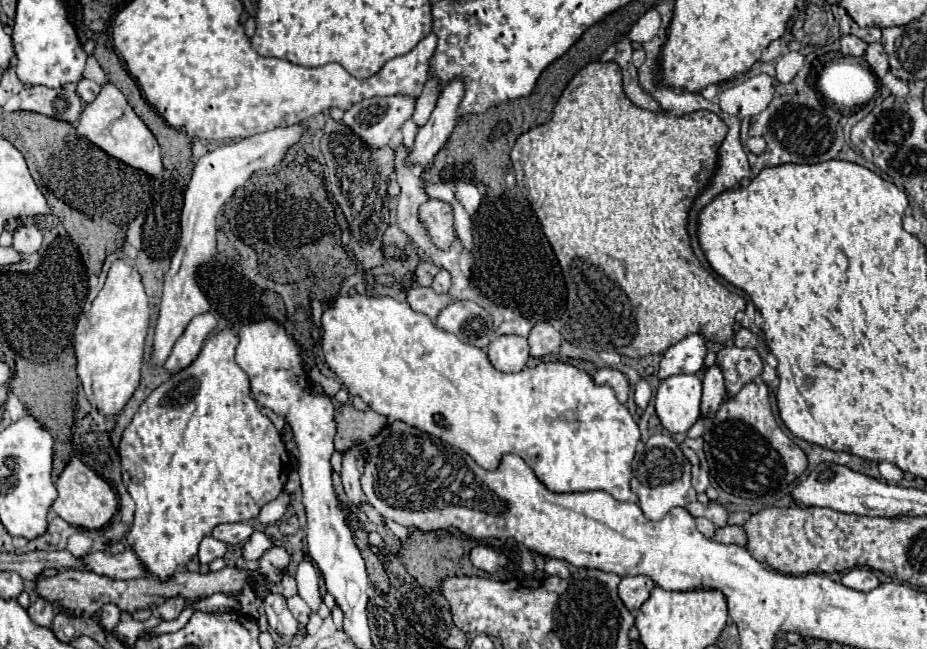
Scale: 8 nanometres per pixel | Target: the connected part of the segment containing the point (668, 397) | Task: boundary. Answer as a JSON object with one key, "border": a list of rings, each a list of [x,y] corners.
{"border":[[[673,375],[661,381],[657,393],[655,393],[655,409],[661,425],[669,433],[687,433],[689,427],[699,419],[701,415],[701,389],[703,381],[699,375]]]}

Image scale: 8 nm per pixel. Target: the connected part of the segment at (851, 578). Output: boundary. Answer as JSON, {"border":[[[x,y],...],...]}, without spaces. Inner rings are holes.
{"border":[[[851,569],[843,575],[841,583],[855,591],[873,591],[879,587],[879,579],[871,569]]]}

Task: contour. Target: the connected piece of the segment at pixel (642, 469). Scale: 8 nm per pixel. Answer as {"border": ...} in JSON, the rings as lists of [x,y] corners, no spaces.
{"border":[[[653,435],[645,443],[643,453],[633,463],[631,491],[637,495],[643,515],[651,521],[659,521],[669,509],[687,507],[697,499],[697,493],[691,487],[691,463],[669,435]]]}

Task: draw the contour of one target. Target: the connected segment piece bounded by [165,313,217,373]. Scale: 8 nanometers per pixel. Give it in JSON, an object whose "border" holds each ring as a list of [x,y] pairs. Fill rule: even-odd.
{"border":[[[205,313],[205,315],[197,315],[189,327],[185,329],[185,333],[181,335],[181,339],[175,343],[167,363],[165,363],[165,369],[169,373],[177,373],[185,367],[189,367],[197,355],[201,353],[201,347],[203,347],[203,341],[213,333],[217,325],[217,319],[213,313]]]}

